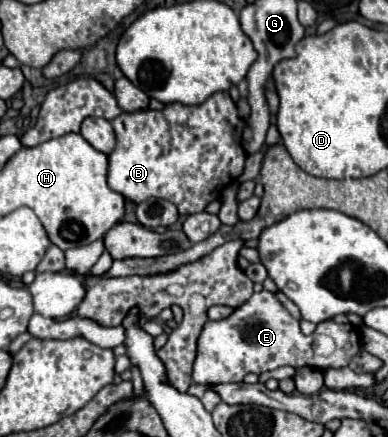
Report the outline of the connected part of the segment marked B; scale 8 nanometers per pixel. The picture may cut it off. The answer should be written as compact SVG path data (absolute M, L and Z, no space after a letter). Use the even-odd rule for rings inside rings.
M228 92L212 94L198 106L166 104L162 110L144 108L122 112L112 120L112 128L116 132L116 146L108 154L108 186L134 204L140 204L146 198L164 198L174 202L180 214L196 214L202 212L208 202L220 198L222 190L244 170L246 152L240 144L244 120Z

